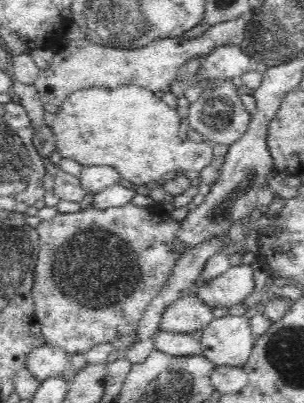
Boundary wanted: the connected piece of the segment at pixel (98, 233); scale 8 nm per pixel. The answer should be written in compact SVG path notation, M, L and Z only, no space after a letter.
M132 202L126 205L121 205L119 208L110 208L109 210L102 210L93 205L78 210L74 213L58 213L49 220L42 220L37 226L40 236L40 251L38 251L38 259L36 265L36 285L32 295L34 298L34 308L36 308L36 317L40 322L42 333L46 338L47 343L56 345L67 351L69 355L84 355L88 353L92 347L100 345L100 343L116 343L123 336L126 336L140 323L146 309L153 301L154 297L158 297L166 281L169 281L178 258L186 251L186 242L182 238L178 238L178 231L182 231L181 222L176 221L161 207L153 207L152 205L146 207L138 207Z

